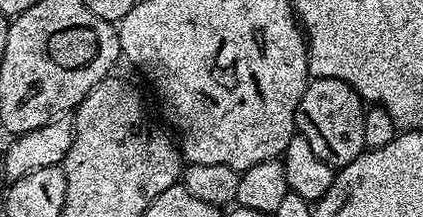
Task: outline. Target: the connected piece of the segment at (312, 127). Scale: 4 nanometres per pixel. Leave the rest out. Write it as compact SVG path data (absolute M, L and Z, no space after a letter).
M325 77L324 79L312 78L308 82L305 93L297 105L295 126L298 134L309 141L313 153L321 157L333 168L349 165L349 161L357 158L365 150L365 129L363 128L364 100L345 81Z

